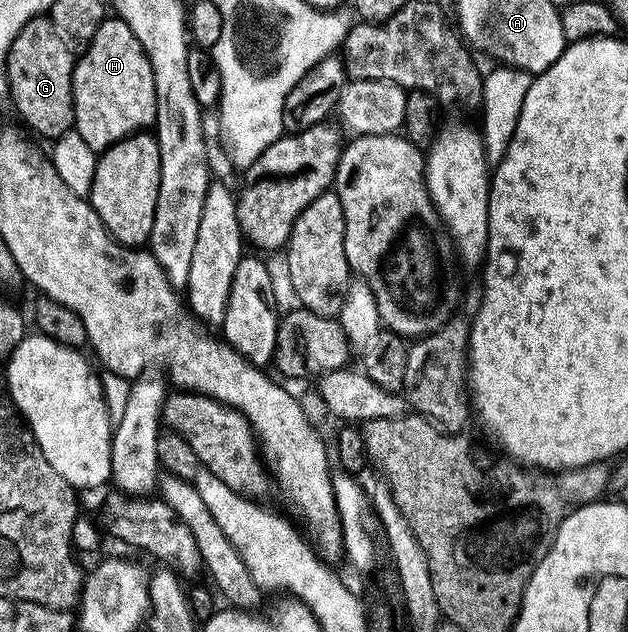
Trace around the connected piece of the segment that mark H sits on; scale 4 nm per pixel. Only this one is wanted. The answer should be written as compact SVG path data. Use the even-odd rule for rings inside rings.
M119 16L105 17L91 44L75 59L72 95L74 129L94 151L103 152L155 123L156 93L152 91L150 60L134 32Z

